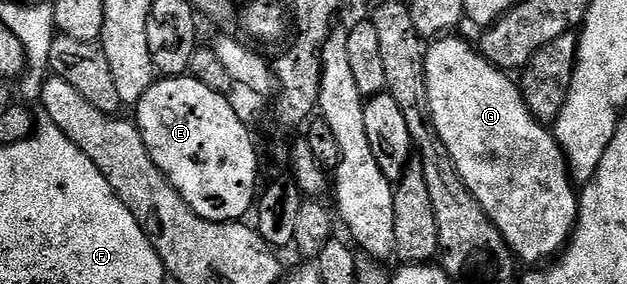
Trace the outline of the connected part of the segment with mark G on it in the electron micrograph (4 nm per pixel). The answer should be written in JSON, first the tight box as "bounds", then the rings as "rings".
{"bounds":[423,35,578,267],"rings":[[[444,35],[433,40],[429,44],[432,46],[429,49],[427,46],[423,54],[424,97],[430,128],[460,184],[480,205],[498,237],[500,233],[501,239],[516,252],[517,259],[525,261],[528,267],[551,262],[567,245],[576,227],[578,193],[568,176],[564,152],[555,136],[539,121],[533,120],[513,78],[511,81],[508,78],[511,76],[483,61],[473,48],[471,50],[462,38],[456,36]]]}

